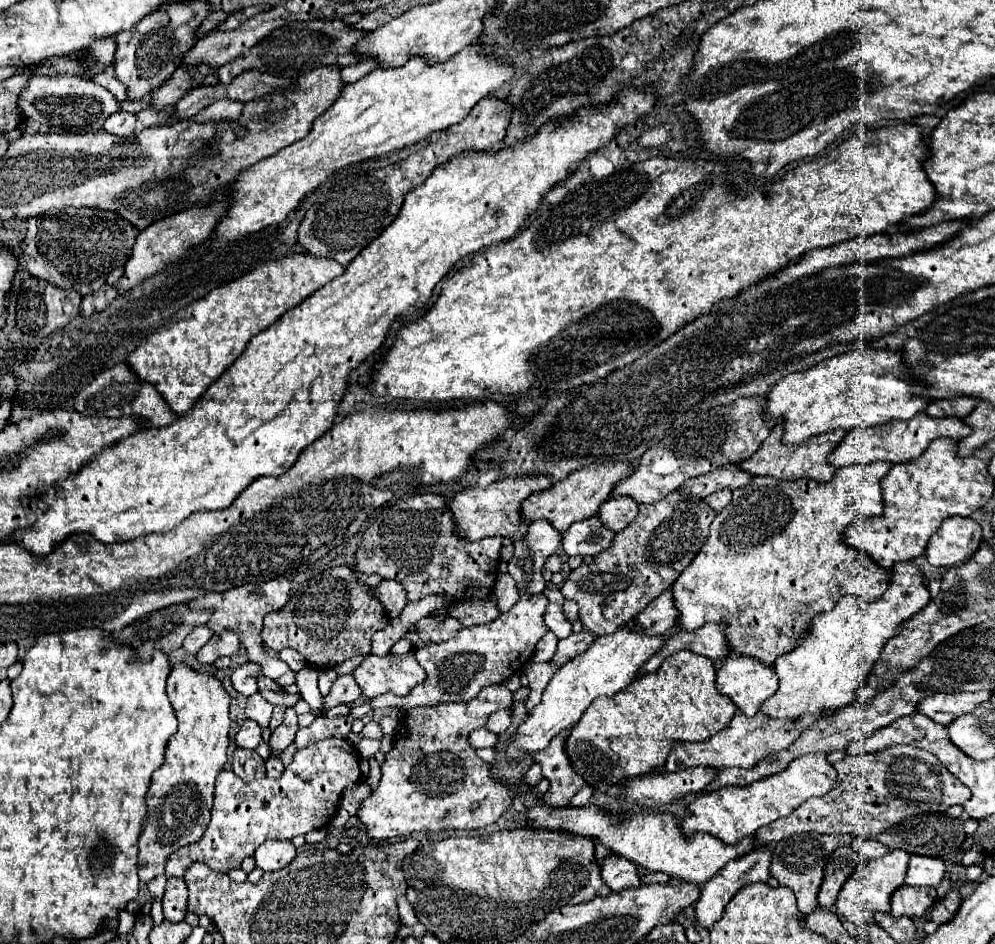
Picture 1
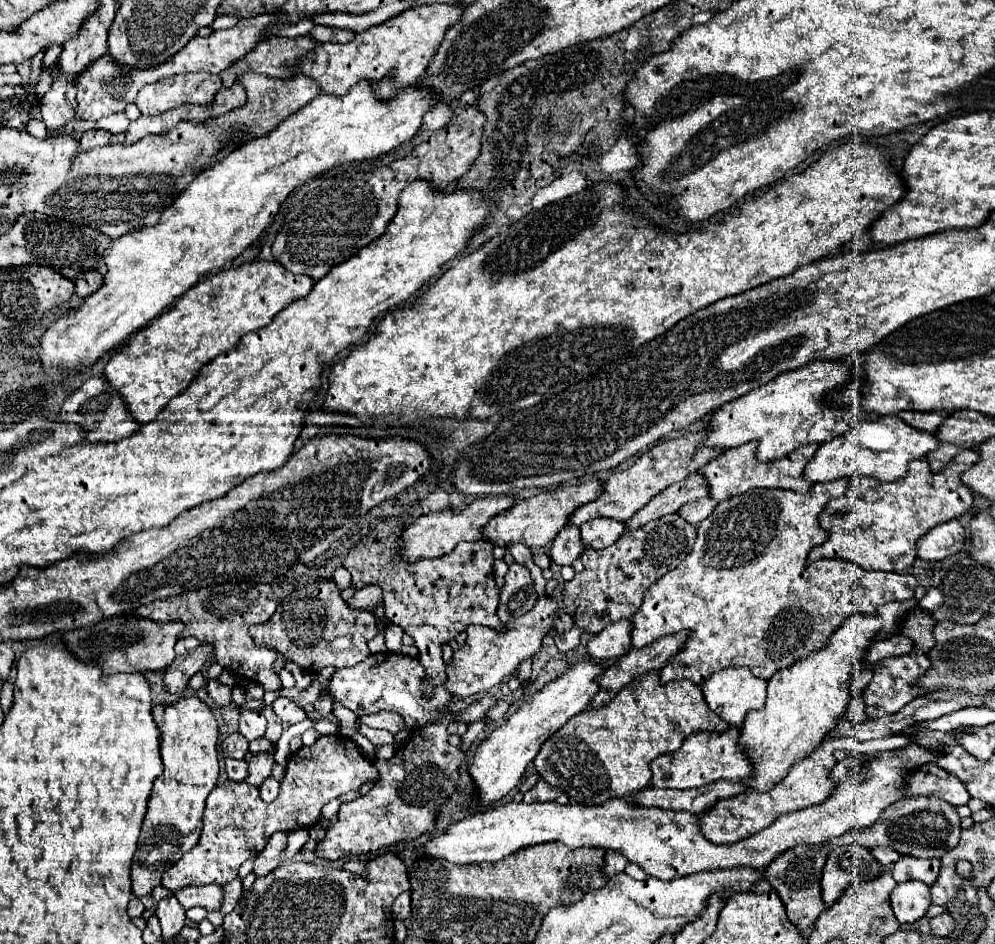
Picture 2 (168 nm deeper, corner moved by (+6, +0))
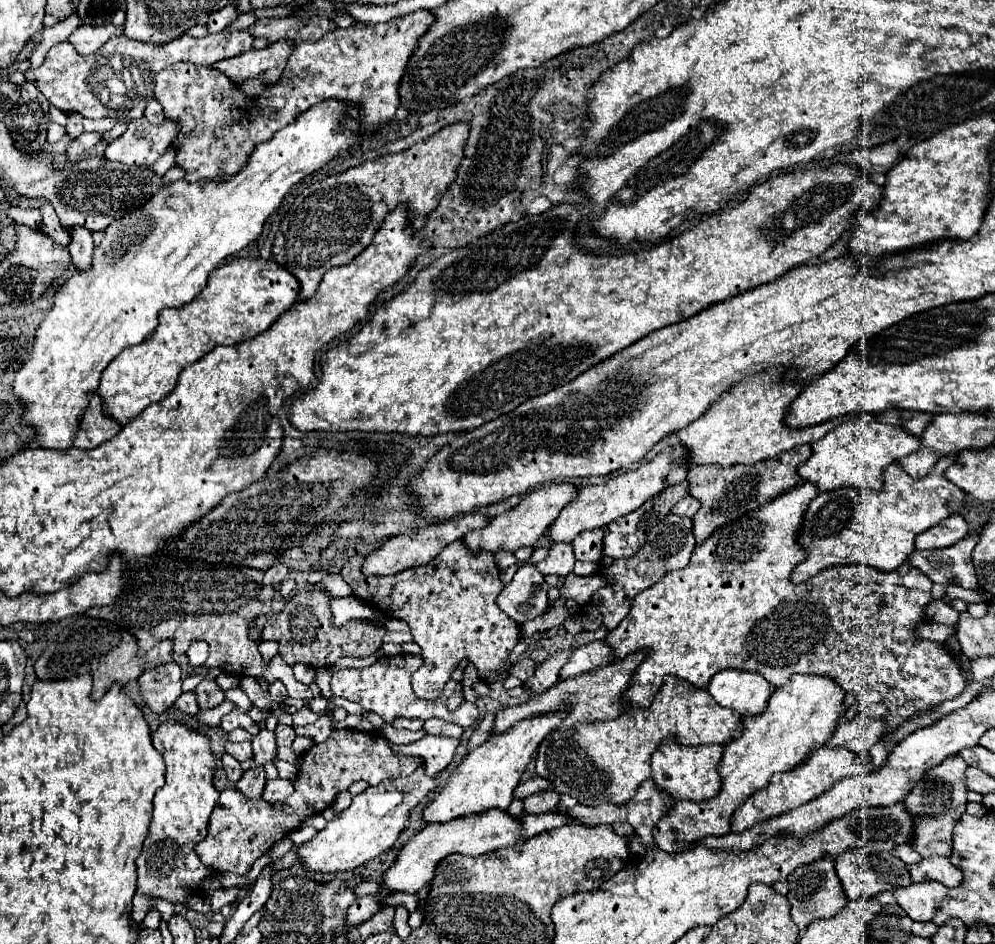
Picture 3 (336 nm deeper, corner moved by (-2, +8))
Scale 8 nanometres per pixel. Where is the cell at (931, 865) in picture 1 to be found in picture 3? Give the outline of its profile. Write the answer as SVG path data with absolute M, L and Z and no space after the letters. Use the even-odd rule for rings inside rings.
M939 855L925 857L919 863L909 865L909 873L911 873L913 883L921 883L925 879L935 879L935 881L943 883L945 887L955 887L963 879L961 871L947 857L939 857Z

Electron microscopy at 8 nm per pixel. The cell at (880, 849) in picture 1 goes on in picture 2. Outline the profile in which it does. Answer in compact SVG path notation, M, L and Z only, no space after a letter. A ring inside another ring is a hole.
M875 847L873 851L873 857L883 865L883 867L889 867L889 865L893 865L895 861L899 861L899 853L895 853L895 849L891 849L891 847Z

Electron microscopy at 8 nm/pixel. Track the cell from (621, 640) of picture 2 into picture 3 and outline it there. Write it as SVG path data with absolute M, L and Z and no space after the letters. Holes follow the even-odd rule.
M599 639L599 641L593 641L593 643L587 643L579 649L573 651L571 659L565 663L565 667L561 669L559 677L561 679L569 679L569 677L577 677L585 671L591 671L591 669L597 669L597 667L603 667L607 663L611 663L615 659L615 653L613 649L609 647L609 643L605 639Z

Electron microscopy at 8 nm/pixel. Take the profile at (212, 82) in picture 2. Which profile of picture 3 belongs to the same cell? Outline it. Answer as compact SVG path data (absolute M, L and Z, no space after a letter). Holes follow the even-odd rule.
M419 9L387 23L353 23L347 29L327 33L319 41L301 41L293 47L279 83L267 85L265 93L251 99L251 107L243 91L233 87L231 79L213 67L193 63L165 67L155 77L155 99L161 103L165 115L177 119L181 125L173 145L177 145L177 165L187 171L185 179L195 183L211 181L215 175L227 177L237 173L257 143L271 139L277 129L295 121L299 113L329 97L351 101L361 107L359 121L345 119L345 125L353 129L361 127L361 131L369 131L373 125L393 119L401 105L399 85L407 61L433 23L435 15L429 9Z

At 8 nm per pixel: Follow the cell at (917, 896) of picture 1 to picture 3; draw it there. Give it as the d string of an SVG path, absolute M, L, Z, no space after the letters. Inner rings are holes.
M939 881L911 883L909 887L895 889L895 899L913 921L931 921L939 901L947 895L947 889Z

